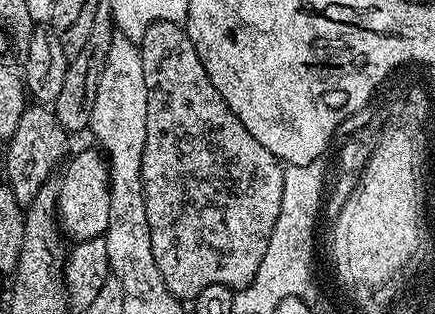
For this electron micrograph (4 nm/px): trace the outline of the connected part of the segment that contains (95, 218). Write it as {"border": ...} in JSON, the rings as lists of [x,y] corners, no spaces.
{"border":[[[100,148],[74,152],[64,166],[65,174],[57,189],[57,220],[59,229],[70,242],[76,243],[104,237],[111,219],[111,191],[109,190],[109,162]]]}

